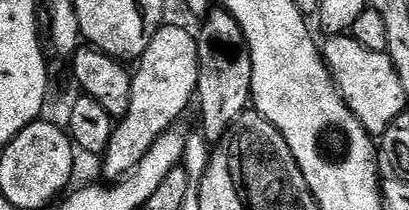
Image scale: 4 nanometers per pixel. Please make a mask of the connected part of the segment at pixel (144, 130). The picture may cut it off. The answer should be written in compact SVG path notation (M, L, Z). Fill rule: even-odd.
M161 24L150 39L144 54L138 58L136 67L132 73L130 107L126 115L115 122L110 143L102 154L104 173L108 179L119 179L136 167L142 161L142 155L150 151L156 140L177 124L176 120L187 111L188 104L190 106L193 104L198 87L198 47L195 36L176 25Z

